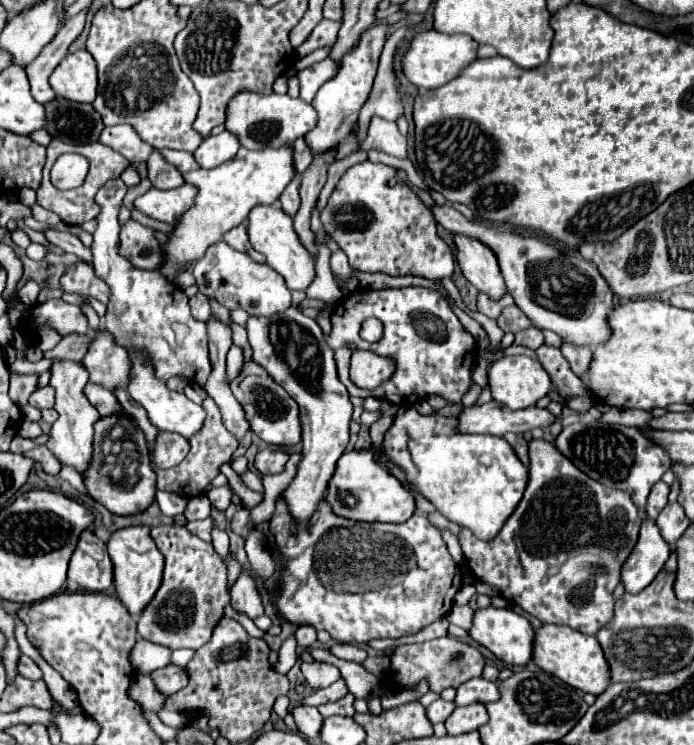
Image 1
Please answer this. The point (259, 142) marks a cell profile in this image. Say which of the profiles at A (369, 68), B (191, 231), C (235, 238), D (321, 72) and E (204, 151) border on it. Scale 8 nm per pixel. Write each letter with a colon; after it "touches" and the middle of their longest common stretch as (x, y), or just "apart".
A: touches (317, 119)
B: touches (265, 147)
C: apart
D: touches (303, 101)
E: touches (235, 134)

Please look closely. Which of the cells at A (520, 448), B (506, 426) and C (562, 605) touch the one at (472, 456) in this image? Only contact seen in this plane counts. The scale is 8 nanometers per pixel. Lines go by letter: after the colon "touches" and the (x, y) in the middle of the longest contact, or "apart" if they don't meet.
A: touches (514, 452)
B: touches (474, 433)
C: touches (508, 516)

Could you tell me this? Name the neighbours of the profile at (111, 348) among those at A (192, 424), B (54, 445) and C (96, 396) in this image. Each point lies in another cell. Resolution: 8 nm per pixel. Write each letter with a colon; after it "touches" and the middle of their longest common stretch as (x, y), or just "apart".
A: touches (130, 369)
B: touches (86, 370)
C: touches (102, 386)

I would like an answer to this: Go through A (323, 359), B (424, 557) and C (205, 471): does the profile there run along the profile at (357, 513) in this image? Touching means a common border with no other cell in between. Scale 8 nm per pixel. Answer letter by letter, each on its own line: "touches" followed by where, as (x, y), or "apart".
A: touches (332, 474)
B: touches (364, 521)
C: apart

